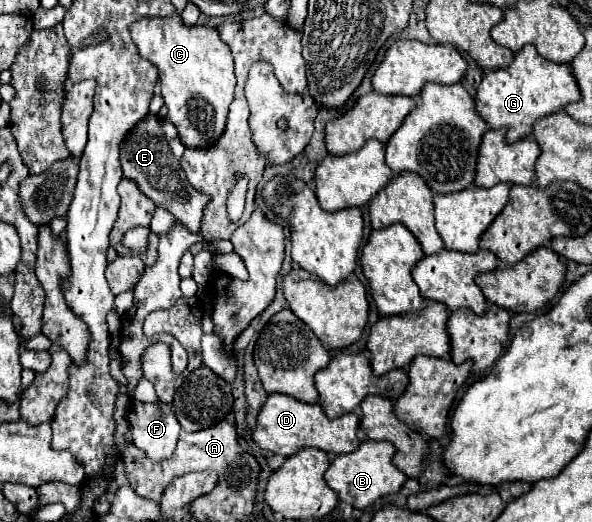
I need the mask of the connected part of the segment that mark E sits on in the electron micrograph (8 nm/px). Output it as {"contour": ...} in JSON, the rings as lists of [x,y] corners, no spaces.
{"contour":[[[147,114],[143,120],[137,122],[137,126],[131,130],[131,134],[127,134],[127,138],[121,144],[119,162],[121,162],[123,178],[133,180],[137,184],[137,188],[155,202],[155,206],[171,212],[191,232],[199,230],[199,222],[203,216],[203,206],[207,202],[207,196],[193,190],[193,186],[187,182],[177,158],[173,156],[173,152],[169,148],[169,142],[161,128],[161,120],[157,116]]]}

